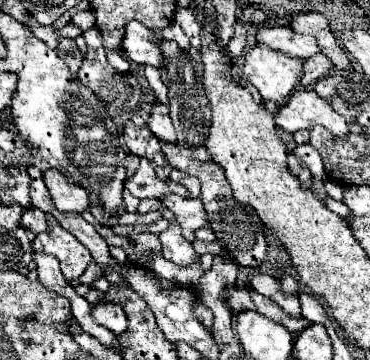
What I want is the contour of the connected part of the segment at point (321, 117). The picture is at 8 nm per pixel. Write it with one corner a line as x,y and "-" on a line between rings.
297,90
291,94
289,102
281,106
275,116
275,124
285,132
295,134
303,128
313,128
315,124
325,126
339,138
349,136
349,126
325,100
319,98
313,90

